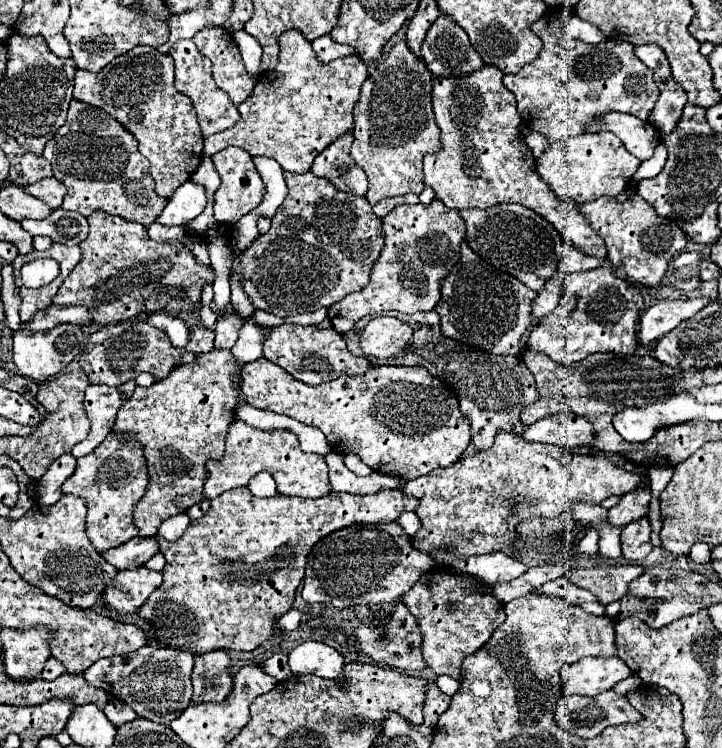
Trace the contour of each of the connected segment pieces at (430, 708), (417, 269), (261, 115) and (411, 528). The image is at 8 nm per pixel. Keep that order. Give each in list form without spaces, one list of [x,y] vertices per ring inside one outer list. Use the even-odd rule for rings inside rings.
[[[430,681],[426,685],[426,699],[424,699],[424,723],[428,723],[428,727],[434,727],[438,721],[438,715],[444,713],[450,705],[450,697],[444,695],[434,681]]]
[[[434,199],[430,205],[400,205],[392,213],[388,213],[384,219],[384,249],[374,263],[370,283],[360,293],[350,293],[338,303],[334,303],[328,309],[328,317],[332,321],[332,327],[338,333],[348,333],[358,319],[362,317],[380,317],[384,311],[400,311],[400,313],[416,313],[416,311],[432,311],[436,303],[440,301],[440,281],[450,273],[454,263],[458,261],[458,245],[464,239],[464,219],[460,217],[460,211],[446,207],[440,203],[440,199]]]
[[[288,29],[280,35],[278,65],[262,73],[252,95],[238,105],[242,119],[234,127],[206,137],[204,155],[208,151],[208,157],[212,157],[234,145],[248,151],[252,157],[264,155],[276,159],[284,171],[306,173],[318,153],[352,129],[352,109],[364,79],[366,65],[358,55],[320,63],[304,33]]]
[[[402,513],[402,515],[398,517],[398,523],[404,527],[404,531],[406,531],[408,535],[416,535],[416,531],[420,529],[420,519],[418,519],[416,513]]]

